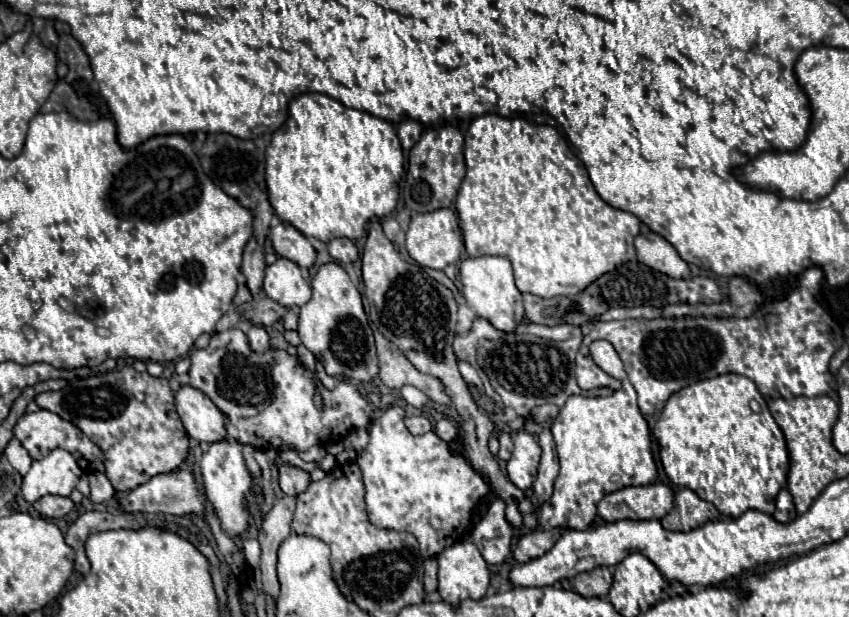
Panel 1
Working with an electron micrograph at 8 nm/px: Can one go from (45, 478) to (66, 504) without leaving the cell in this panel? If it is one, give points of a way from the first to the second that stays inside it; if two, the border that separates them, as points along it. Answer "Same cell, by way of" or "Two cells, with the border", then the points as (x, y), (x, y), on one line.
Two cells, with the border (30, 505), (34, 503), (34, 501), (40, 499), (40, 497), (43, 497), (44, 495), (59, 495), (64, 497), (70, 496)

